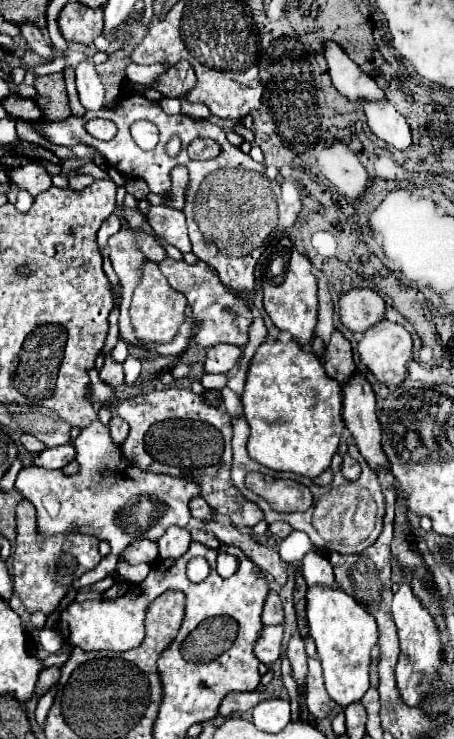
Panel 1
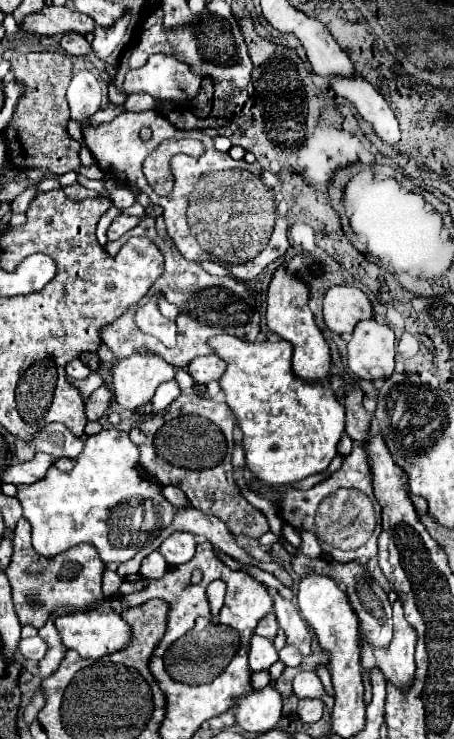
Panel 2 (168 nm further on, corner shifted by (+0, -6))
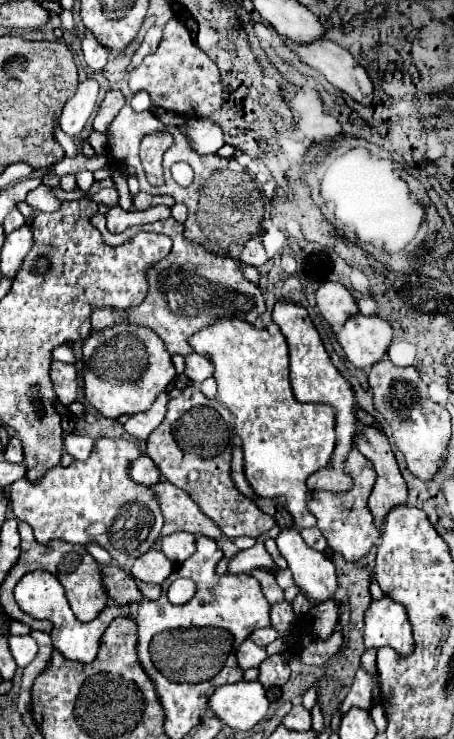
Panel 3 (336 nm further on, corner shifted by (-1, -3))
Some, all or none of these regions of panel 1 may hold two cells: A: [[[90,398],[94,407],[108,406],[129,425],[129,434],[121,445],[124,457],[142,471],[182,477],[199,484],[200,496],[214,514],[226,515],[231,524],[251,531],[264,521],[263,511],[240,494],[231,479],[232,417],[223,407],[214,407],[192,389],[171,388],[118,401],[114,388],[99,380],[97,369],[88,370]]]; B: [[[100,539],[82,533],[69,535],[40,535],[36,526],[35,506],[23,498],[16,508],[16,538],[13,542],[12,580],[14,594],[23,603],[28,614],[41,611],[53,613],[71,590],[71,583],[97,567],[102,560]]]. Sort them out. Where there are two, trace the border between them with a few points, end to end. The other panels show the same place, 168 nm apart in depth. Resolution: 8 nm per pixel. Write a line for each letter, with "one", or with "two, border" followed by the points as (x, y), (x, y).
A: one
B: one

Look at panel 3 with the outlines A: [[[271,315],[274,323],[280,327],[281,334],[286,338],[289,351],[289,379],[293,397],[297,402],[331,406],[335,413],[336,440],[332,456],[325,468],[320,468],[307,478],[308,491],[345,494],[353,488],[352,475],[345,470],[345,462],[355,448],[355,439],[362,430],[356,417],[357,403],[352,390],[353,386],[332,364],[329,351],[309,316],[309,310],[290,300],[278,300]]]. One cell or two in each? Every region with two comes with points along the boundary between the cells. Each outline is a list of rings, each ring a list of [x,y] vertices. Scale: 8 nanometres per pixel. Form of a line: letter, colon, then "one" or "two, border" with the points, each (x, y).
A: one

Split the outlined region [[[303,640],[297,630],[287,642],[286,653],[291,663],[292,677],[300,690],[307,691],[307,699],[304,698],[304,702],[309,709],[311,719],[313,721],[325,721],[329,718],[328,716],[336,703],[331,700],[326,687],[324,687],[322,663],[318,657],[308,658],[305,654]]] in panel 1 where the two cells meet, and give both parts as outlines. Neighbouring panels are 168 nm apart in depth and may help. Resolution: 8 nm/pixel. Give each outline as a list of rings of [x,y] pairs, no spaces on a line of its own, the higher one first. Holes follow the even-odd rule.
[[[295,631],[293,635],[291,635],[291,639],[287,642],[286,649],[293,672],[292,677],[295,679],[300,690],[305,689],[306,675],[308,673],[308,656],[305,654],[305,643],[303,640],[299,631]]]
[[[308,658],[308,673],[306,675],[307,699],[304,702],[309,709],[309,714],[313,721],[325,721],[329,717],[331,710],[336,703],[329,697],[326,687],[324,687],[324,675],[322,672],[322,663],[317,658]]]

